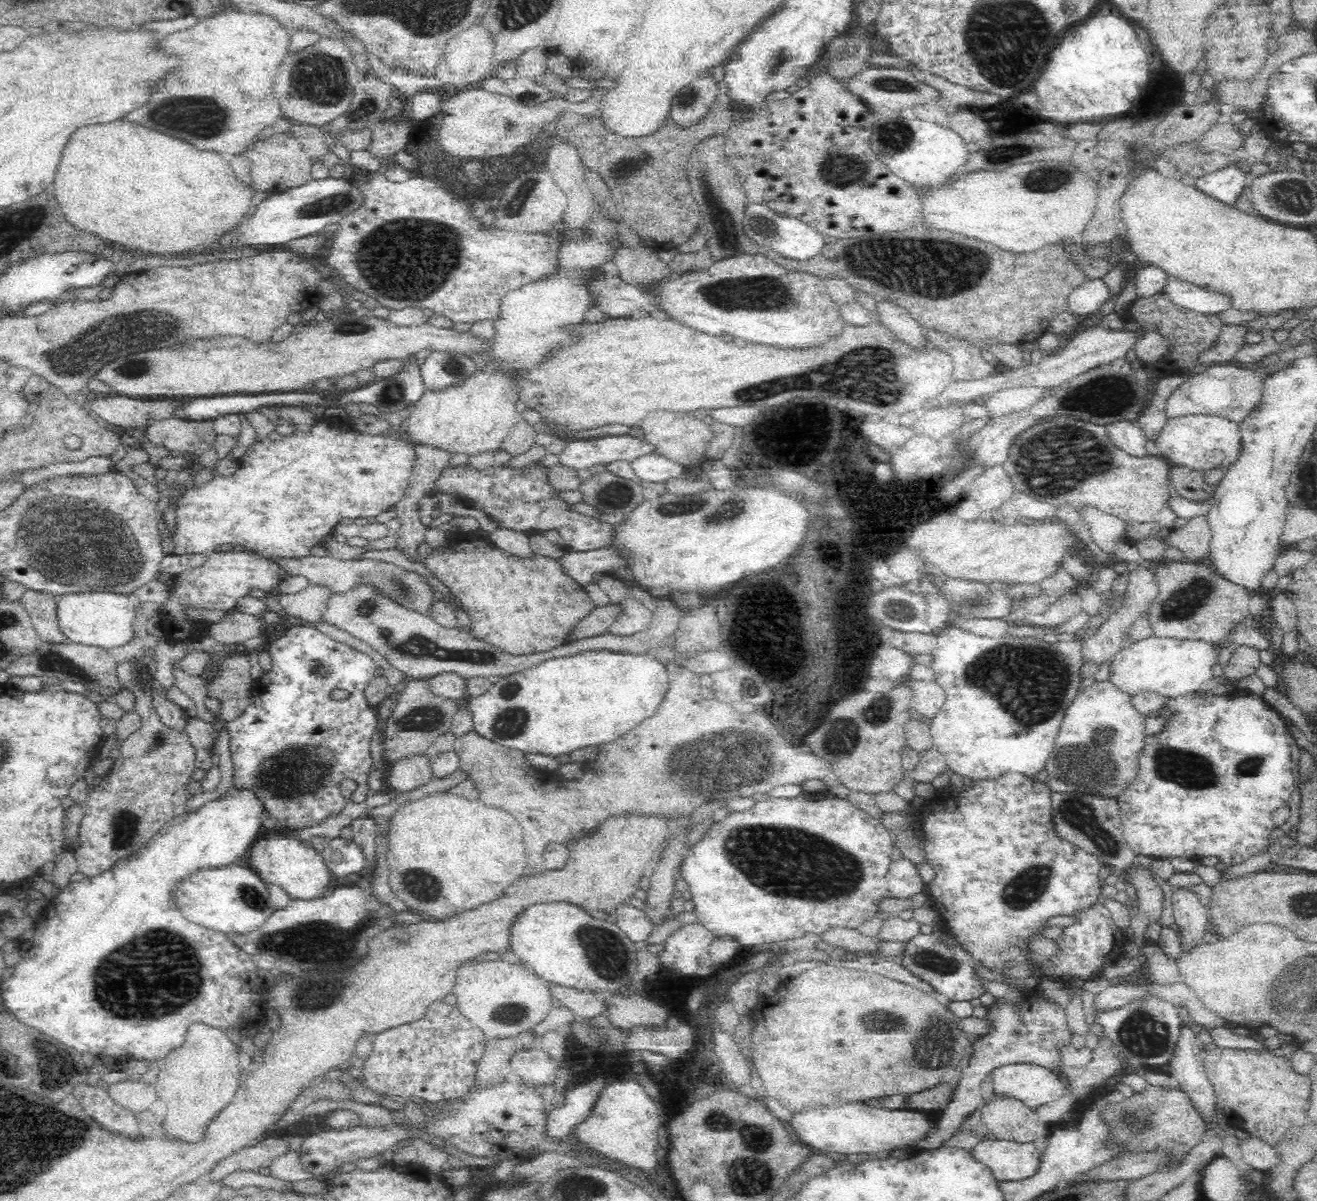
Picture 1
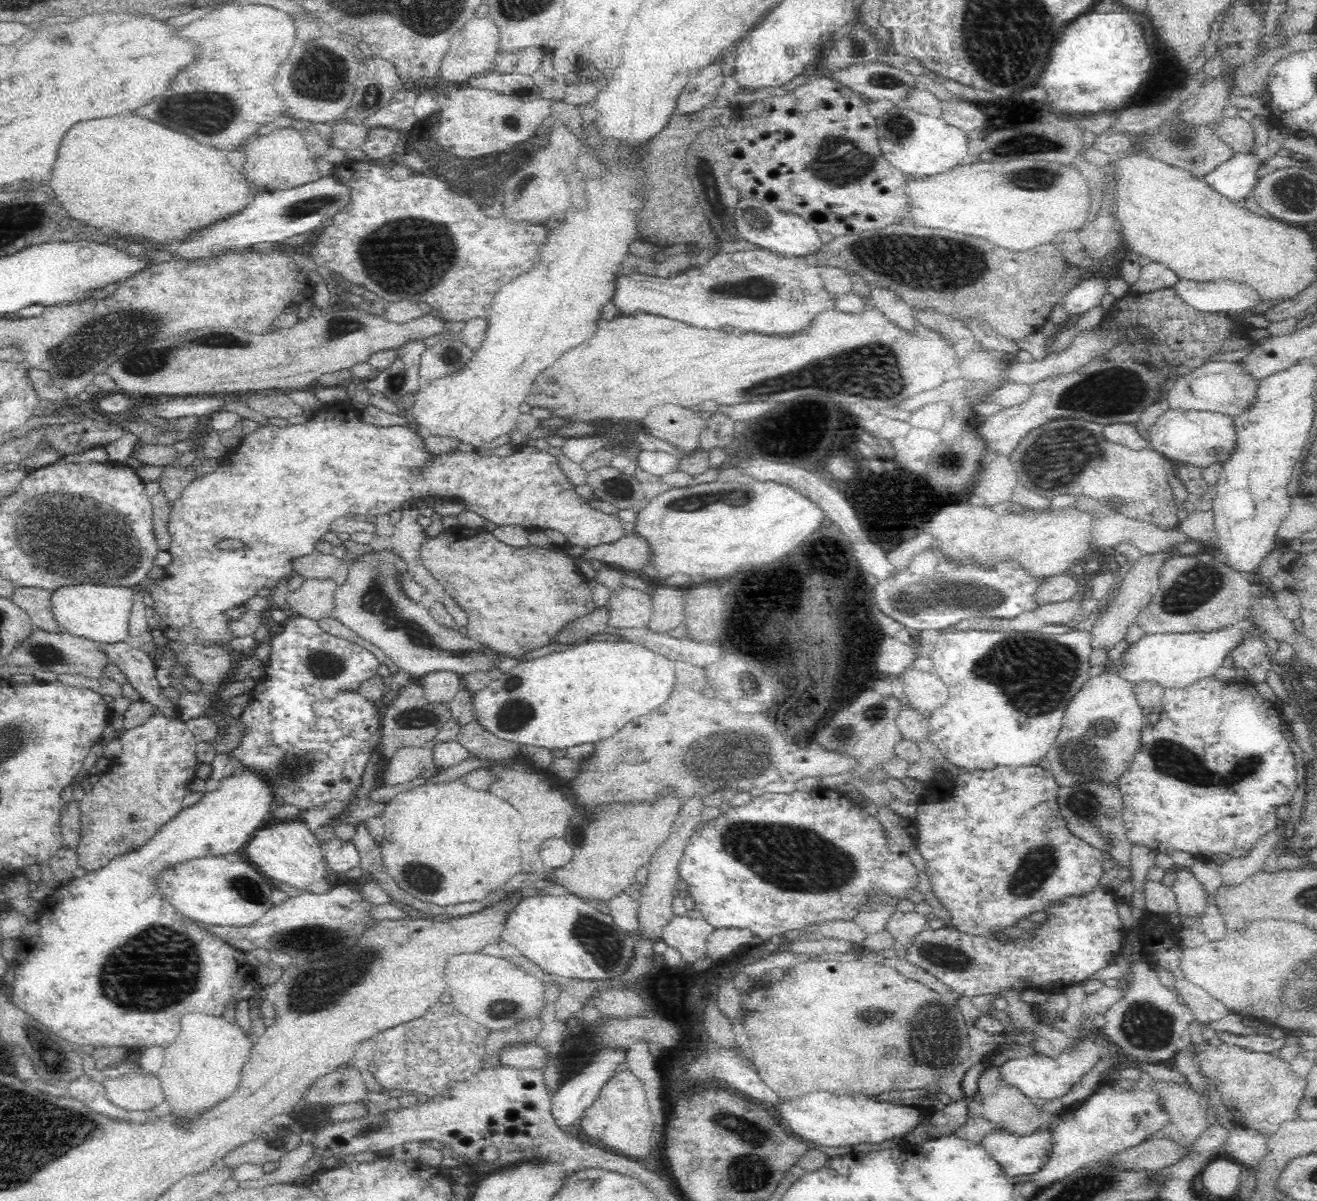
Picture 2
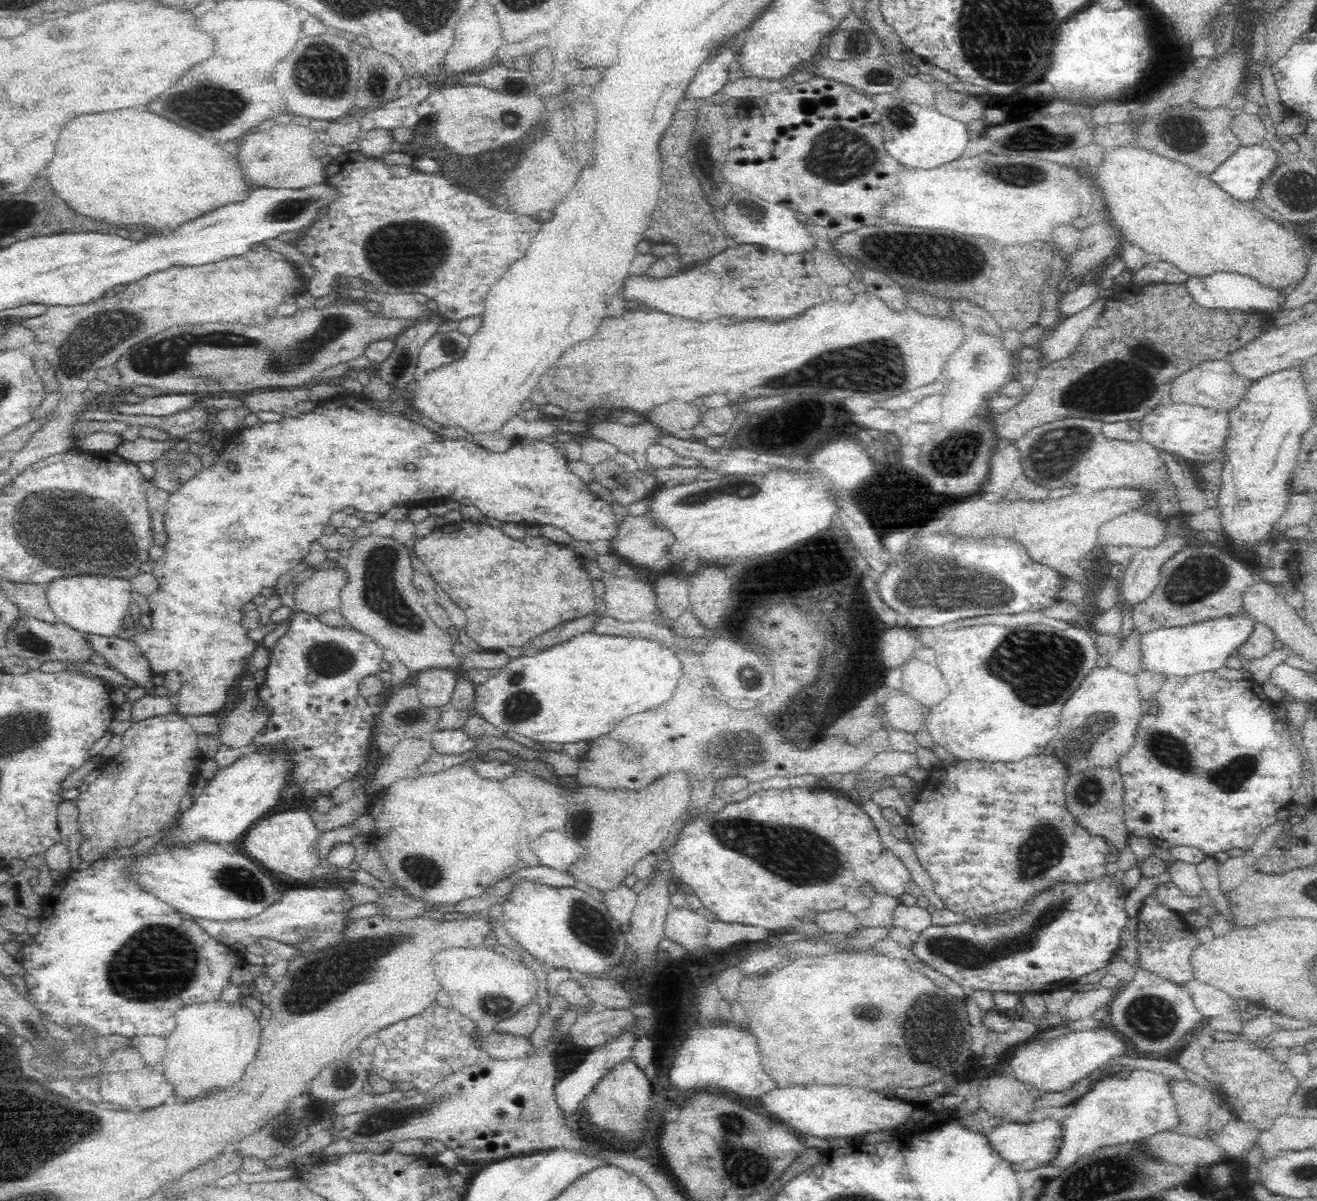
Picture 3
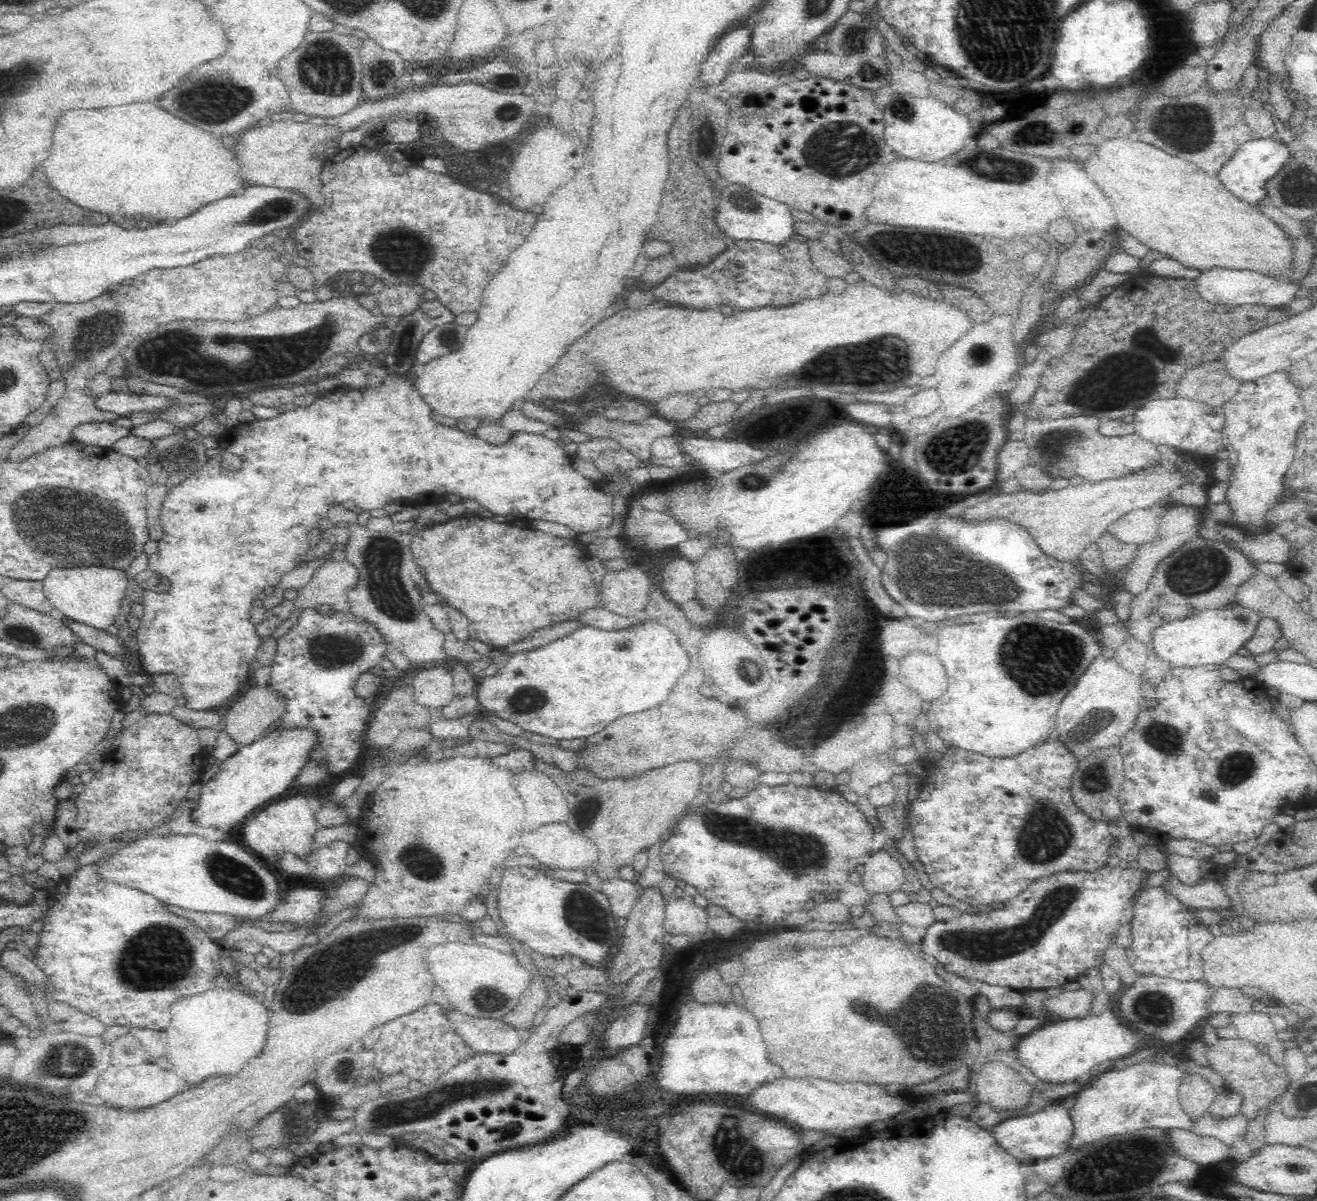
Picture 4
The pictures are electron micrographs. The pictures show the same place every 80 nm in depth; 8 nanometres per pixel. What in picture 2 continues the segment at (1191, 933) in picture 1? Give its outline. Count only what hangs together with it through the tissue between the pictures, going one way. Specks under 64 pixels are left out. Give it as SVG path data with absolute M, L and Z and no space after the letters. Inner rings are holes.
M1175 867L1172 872L1174 873L1172 889L1180 906L1178 914L1180 917L1198 917L1196 920L1200 920L1206 908L1205 890L1192 873L1191 868Z

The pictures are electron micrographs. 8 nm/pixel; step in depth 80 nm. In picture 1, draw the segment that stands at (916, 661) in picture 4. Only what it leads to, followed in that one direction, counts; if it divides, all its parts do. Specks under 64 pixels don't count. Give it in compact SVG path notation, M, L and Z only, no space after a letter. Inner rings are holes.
M906 676L902 683L912 694L910 708L918 714L932 718L944 706L946 691L935 680L916 680Z

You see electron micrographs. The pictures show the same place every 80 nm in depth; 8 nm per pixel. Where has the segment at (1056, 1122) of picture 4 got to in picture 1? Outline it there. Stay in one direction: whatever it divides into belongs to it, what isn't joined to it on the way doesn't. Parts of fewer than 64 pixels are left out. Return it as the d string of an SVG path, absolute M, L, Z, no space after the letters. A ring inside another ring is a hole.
M990 1136L981 1140L972 1151L976 1157L992 1167L1000 1182L1015 1181L1034 1176L1042 1164L1044 1151L1034 1141L1015 1141Z

